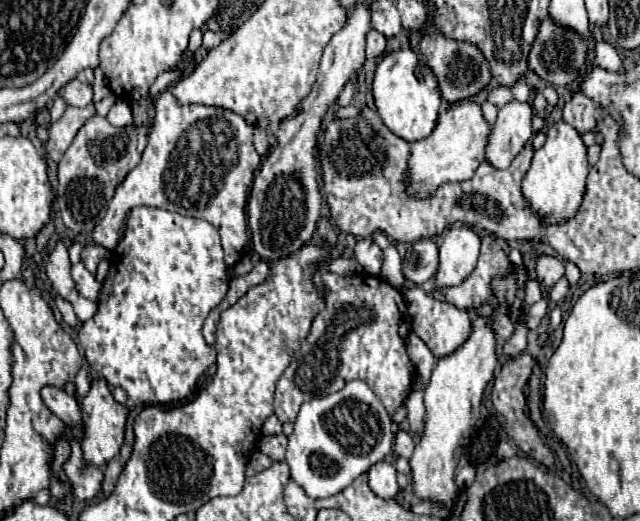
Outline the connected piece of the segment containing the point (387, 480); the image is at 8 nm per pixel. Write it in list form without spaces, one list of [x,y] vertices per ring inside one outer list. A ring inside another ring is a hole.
[[[381,461],[375,463],[369,469],[369,487],[373,489],[375,495],[379,495],[381,499],[393,499],[399,493],[399,485],[397,485],[397,471],[391,463]]]

